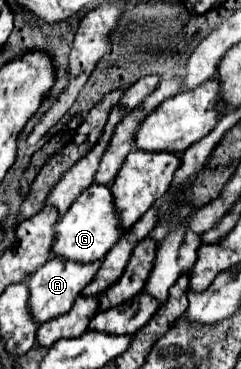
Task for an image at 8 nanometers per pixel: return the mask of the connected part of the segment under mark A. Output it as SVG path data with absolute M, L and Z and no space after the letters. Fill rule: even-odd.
M51 256L49 262L37 272L33 272L27 280L29 292L31 292L29 304L31 304L33 318L39 324L43 324L59 314L69 312L75 298L83 292L87 284L91 284L91 278L95 278L95 272L99 270L99 266L101 266L99 260L95 260L95 264L71 264L71 260L55 260L55 256Z

